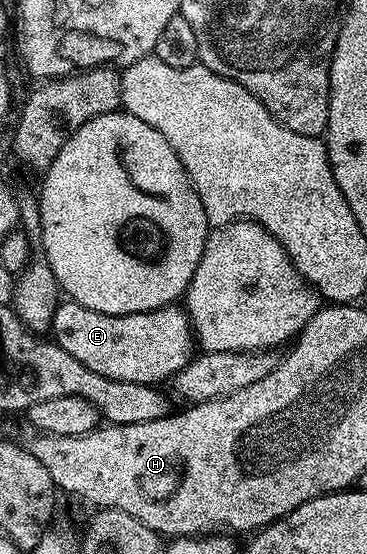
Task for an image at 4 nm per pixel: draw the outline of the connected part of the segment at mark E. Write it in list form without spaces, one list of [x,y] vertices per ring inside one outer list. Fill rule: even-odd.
[[[74,302],[60,303],[53,314],[50,335],[54,343],[65,350],[81,366],[113,378],[117,382],[141,382],[162,385],[162,380],[170,381],[193,359],[193,333],[191,320],[179,306],[158,308],[141,314],[101,314]]]

